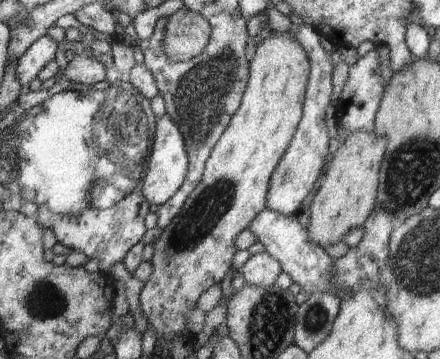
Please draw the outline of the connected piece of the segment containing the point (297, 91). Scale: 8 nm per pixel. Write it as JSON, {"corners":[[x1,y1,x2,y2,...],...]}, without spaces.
{"corners":[[293,29,283,33,279,31,272,31,266,38,262,39,257,44,255,56,253,56,253,59,249,61,249,81,247,82,247,87,245,88,240,108,238,108,238,110,234,113,234,116,232,116,226,130,220,135,218,142,214,145,210,158,206,161,204,174,202,180,200,180,200,184,196,185,196,188,192,191,192,194,190,194,188,200,186,200,184,206,180,209,180,212,172,219,172,222,170,222,166,228,163,228,160,238,152,244,154,247,154,254,150,262,152,263,153,271,141,291,140,306,144,316,148,318,148,325,153,328,153,331,157,336,157,340,167,337,169,334,179,334,182,336,183,330,189,330,187,326,187,318,189,317,189,312,194,310,197,306,197,300,200,296,202,296,202,293,206,292,206,290,208,290,212,285,220,285,224,276,226,276,228,271,232,269,232,259,234,253,237,251,237,248,235,247,236,237,244,229,248,228,252,219,254,219,259,212,266,209,268,187,272,173,274,172,276,165,280,162,280,159,283,157,285,150,288,148,295,130,297,129,298,123,302,118,303,100,307,89,307,80,309,79,310,71,311,66,306,51,302,48,302,45,295,37]]}

